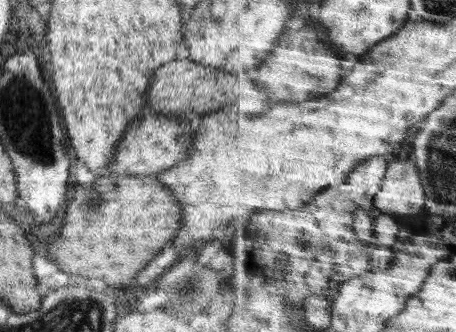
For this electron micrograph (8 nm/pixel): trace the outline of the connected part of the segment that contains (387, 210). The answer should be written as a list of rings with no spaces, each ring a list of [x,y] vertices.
[[[415,158],[393,160],[375,206],[385,214],[420,216],[425,212],[427,193]]]

